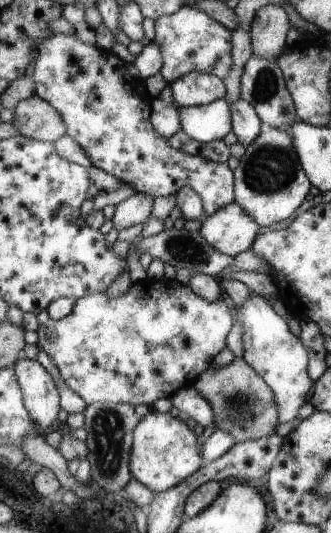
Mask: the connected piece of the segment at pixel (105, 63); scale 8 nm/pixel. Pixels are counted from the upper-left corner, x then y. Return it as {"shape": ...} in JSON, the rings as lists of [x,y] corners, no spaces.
{"shape":[[[58,33],[43,42],[31,72],[35,94],[41,95],[63,116],[67,134],[85,150],[94,167],[105,170],[122,184],[129,184],[136,192],[143,192],[154,198],[177,194],[182,188],[189,187],[201,196],[207,216],[234,202],[234,171],[229,164],[213,162],[203,155],[195,156],[175,150],[168,139],[157,134],[153,124],[149,124],[149,102],[152,96],[149,96],[145,84],[138,81],[115,54],[85,44],[76,36]]]}

